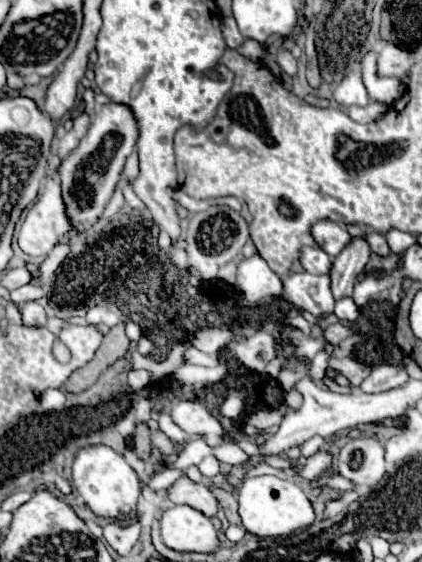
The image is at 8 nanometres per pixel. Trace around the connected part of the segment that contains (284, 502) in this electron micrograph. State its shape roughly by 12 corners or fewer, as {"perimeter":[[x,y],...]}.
{"perimeter":[[252,477],[238,489],[248,533],[286,537],[316,519],[296,483]]}

